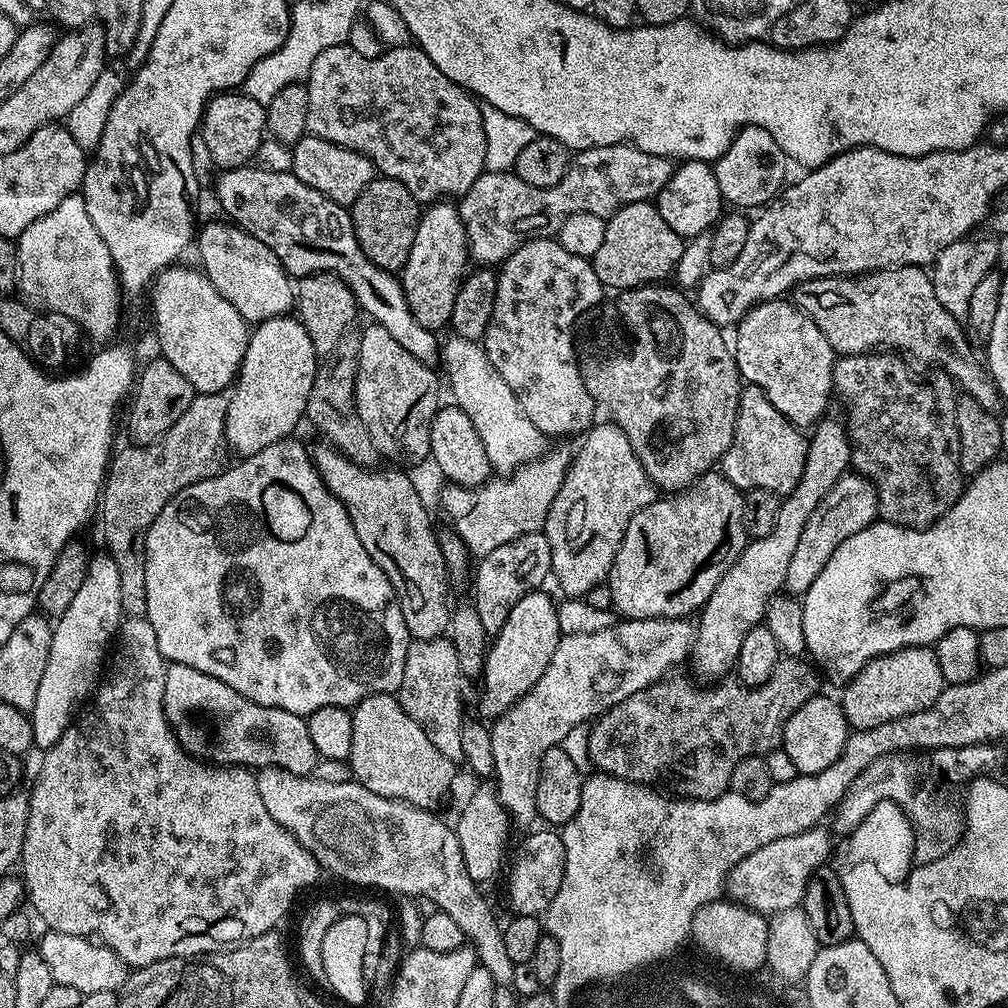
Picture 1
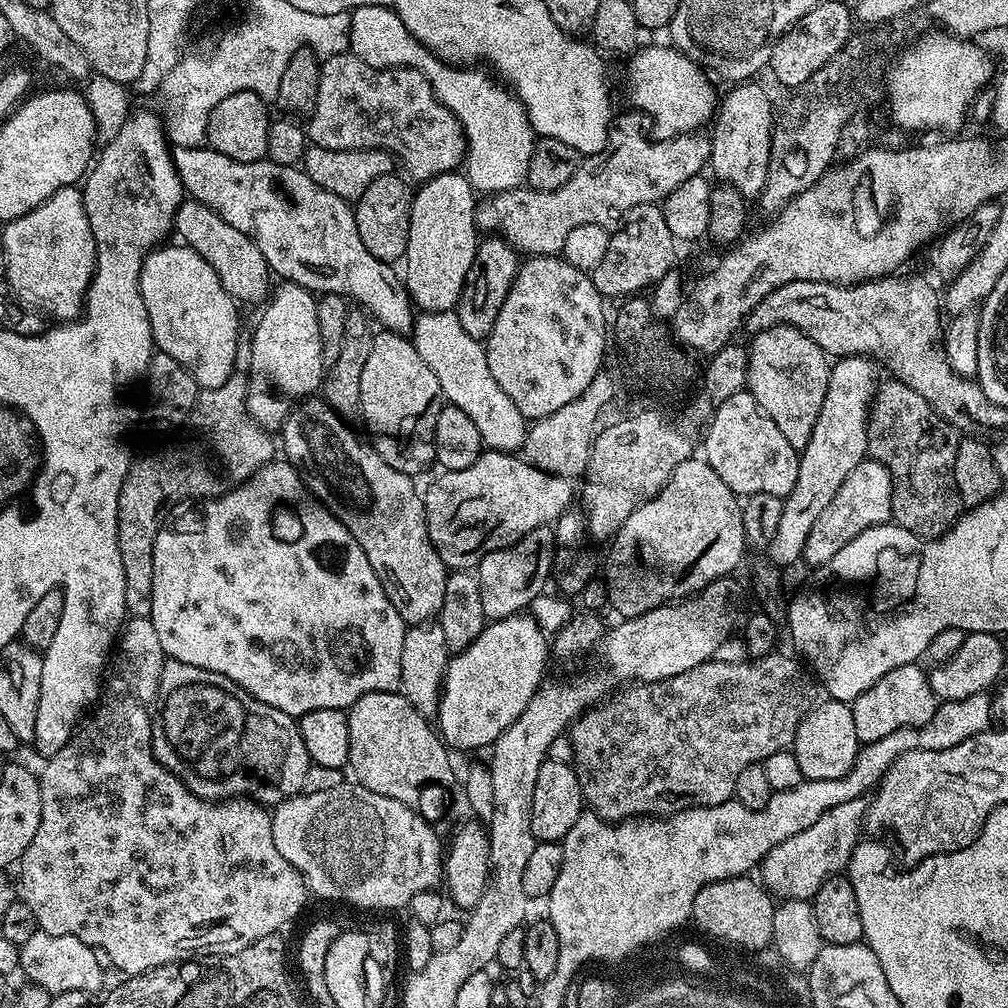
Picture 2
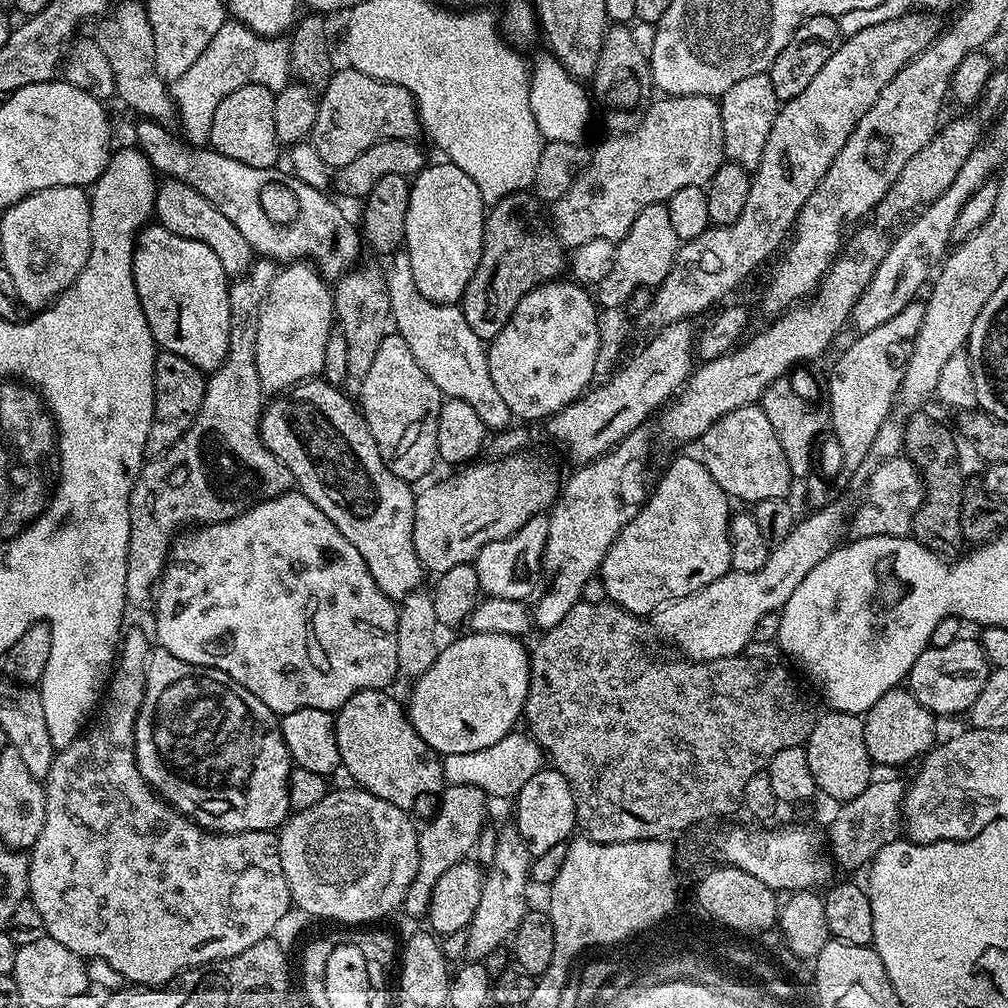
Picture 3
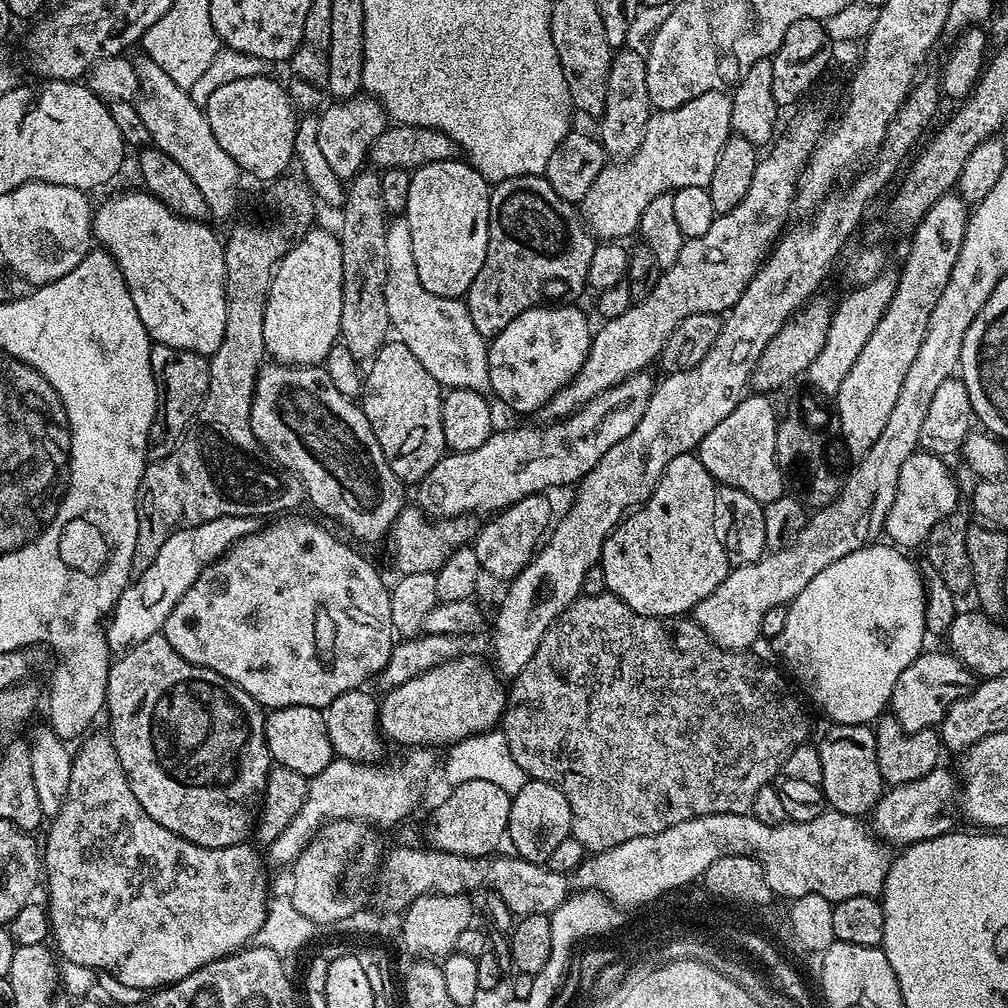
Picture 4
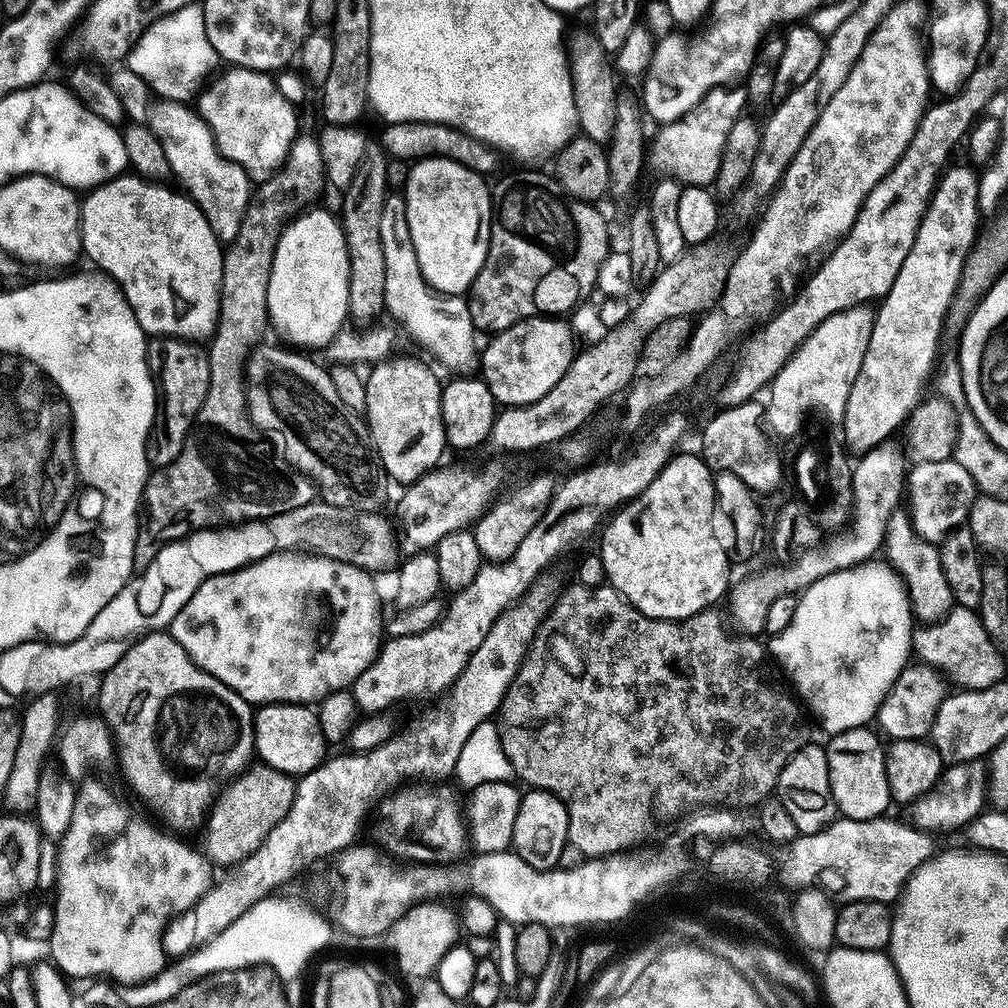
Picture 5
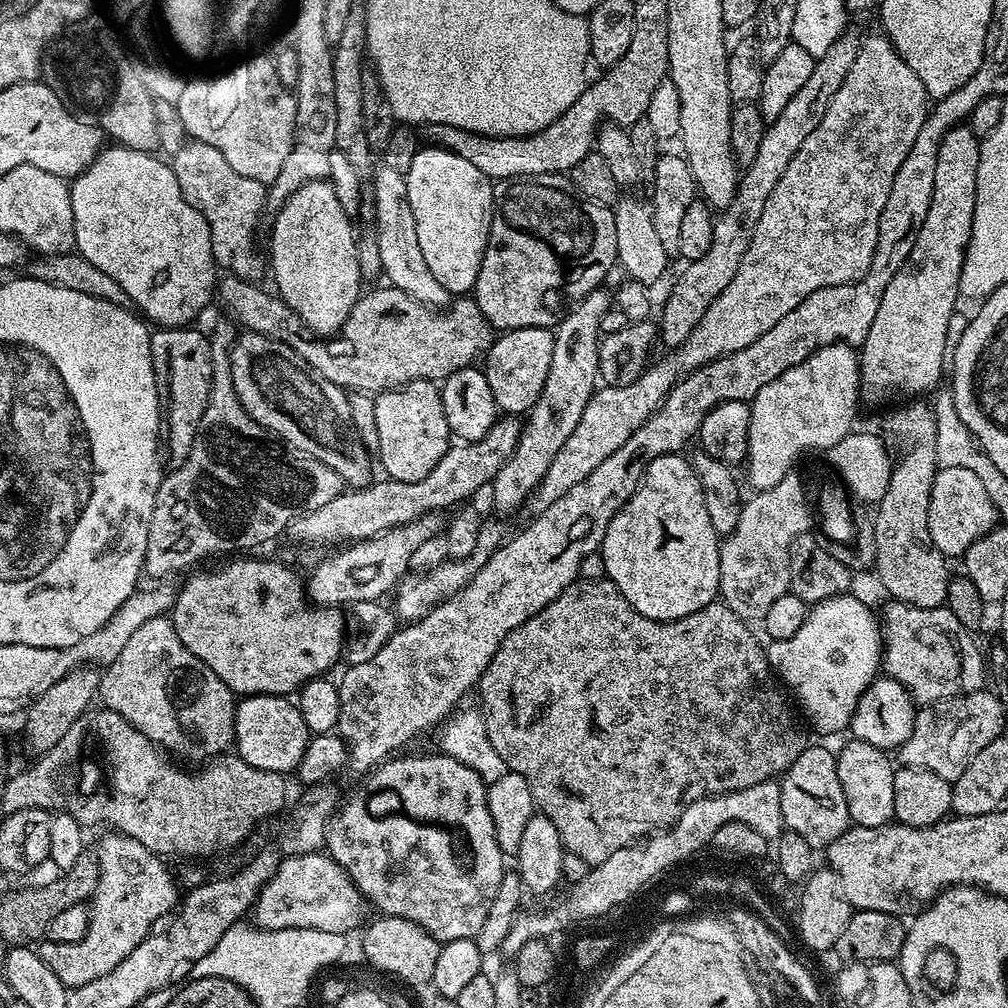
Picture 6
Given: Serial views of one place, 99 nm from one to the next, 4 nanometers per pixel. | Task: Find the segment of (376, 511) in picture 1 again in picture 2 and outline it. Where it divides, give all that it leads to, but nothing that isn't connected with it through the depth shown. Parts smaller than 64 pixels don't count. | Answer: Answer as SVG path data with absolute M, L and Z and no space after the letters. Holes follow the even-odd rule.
M301 399L284 420L282 435L284 435L285 453L283 452L283 455L286 457L288 463L291 464L293 468L297 469L300 475L303 476L304 483L308 486L308 491L311 492L324 507L329 508L330 511L336 515L338 522L342 522L342 526L346 526L346 530L350 530L350 534L354 534L354 542L358 542L358 546L362 546L362 554L366 554L366 558L370 558L370 566L378 574L380 585L386 590L386 594L390 598L394 610L398 610L398 614L404 620L405 625L411 626L413 624L423 624L431 621L440 614L440 607L442 606L445 597L445 587L450 570L442 562L442 558L439 554L436 553L436 547L430 542L423 495L418 491L418 488L416 492L417 481L413 479L413 477L408 476L405 472L394 470L394 466L390 466L385 462L367 439L359 440L359 438L356 437L355 430L348 424L351 423L349 423L345 417L339 416L324 399Z

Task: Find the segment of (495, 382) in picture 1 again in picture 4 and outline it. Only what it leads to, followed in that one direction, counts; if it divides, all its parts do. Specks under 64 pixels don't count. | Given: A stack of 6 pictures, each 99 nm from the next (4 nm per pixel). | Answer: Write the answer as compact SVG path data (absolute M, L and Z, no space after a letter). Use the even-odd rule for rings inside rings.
M393 217L386 226L386 310L393 333L399 343L405 344L426 366L430 374L445 389L465 388L487 393L488 344L486 337L474 330L468 312L460 312L465 301L457 298L442 298L430 294L418 278L418 266L414 264L414 248L411 245L410 226L407 217ZM393 220L393 221L392 221Z

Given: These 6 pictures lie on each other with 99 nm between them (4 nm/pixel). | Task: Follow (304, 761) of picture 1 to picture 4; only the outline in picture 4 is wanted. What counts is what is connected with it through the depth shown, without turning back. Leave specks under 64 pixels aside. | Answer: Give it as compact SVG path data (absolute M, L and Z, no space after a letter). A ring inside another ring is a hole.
M157 634L138 642L123 653L119 658L113 659L108 670L108 698L106 701L106 717L108 716L107 731L112 737L112 745L118 754L118 762L122 762L122 770L130 782L130 790L134 790L134 798L142 805L142 810L158 822L158 826L166 826L174 834L194 842L198 846L207 848L225 848L235 844L245 843L249 839L254 828L254 804L252 799L263 793L268 781L268 769L273 767L274 761L268 747L266 746L266 734L264 733L265 709L255 700L246 694L246 690L239 688L234 682L230 682L222 674L218 674L209 668L203 668L192 664L170 642L163 634Z

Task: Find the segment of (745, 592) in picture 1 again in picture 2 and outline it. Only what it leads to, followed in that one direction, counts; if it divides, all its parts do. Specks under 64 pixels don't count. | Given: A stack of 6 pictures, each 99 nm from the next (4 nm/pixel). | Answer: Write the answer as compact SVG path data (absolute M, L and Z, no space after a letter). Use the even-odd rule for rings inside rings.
M845 356L837 359L831 365L831 369L826 398L822 401L821 412L818 413L818 422L812 425L810 442L806 442L806 446L800 452L798 482L794 482L794 490L790 490L790 494L784 497L782 522L778 525L772 543L766 549L767 559L775 565L786 566L803 557L806 538L810 538L810 526L814 526L814 521L822 515L822 510L826 510L834 494L838 494L838 486L846 482L846 474L850 474L850 470L854 470L854 466L858 466L858 462L862 462L868 456L868 409L871 408L872 399L876 396L881 369L877 361L867 356Z

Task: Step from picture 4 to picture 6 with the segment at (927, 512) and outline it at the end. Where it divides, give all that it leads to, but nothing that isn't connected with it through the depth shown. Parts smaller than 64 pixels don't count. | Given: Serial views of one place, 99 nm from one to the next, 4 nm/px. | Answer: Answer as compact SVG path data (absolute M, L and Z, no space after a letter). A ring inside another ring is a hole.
M950 466L937 471L930 494L928 529L934 546L938 546L943 556L963 557L971 544L987 536L997 524L996 506L990 500L990 494L986 494L986 486L982 486L978 474L973 474L971 470L962 470L962 466Z

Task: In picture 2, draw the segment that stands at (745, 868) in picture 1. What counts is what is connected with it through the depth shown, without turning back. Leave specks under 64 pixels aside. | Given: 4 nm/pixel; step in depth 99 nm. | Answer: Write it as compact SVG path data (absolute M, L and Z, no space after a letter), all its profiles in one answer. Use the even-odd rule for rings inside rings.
M867 799L842 802L842 806L826 810L810 830L802 830L802 834L794 834L794 838L778 842L774 850L764 855L758 868L764 887L780 898L811 901L818 894L822 882L826 882L829 876L843 873L851 865L856 845L862 840L860 831L863 833L866 828L867 814Z

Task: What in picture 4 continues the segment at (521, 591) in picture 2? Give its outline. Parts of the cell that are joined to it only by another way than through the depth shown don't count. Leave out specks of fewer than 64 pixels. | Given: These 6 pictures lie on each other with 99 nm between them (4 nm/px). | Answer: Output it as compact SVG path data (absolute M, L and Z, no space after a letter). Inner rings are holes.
M544 494L527 496L509 508L503 509L491 517L488 525L481 527L474 537L474 549L478 562L485 573L496 580L511 581L513 576L532 563L550 525L553 523L552 504Z

